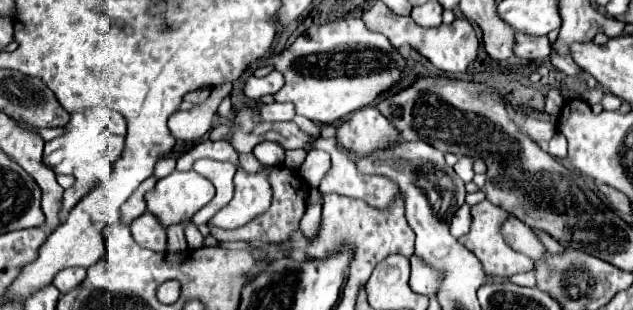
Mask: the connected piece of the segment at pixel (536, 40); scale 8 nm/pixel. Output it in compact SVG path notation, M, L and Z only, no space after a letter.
M516 31L516 43L514 43L514 55L520 59L544 59L550 55L550 41L548 37L534 37L522 31Z

